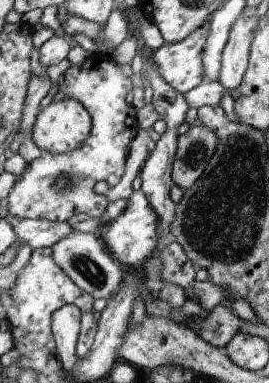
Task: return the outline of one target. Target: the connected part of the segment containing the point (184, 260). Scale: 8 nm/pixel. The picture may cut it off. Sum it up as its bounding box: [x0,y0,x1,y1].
[159,241,196,288]

